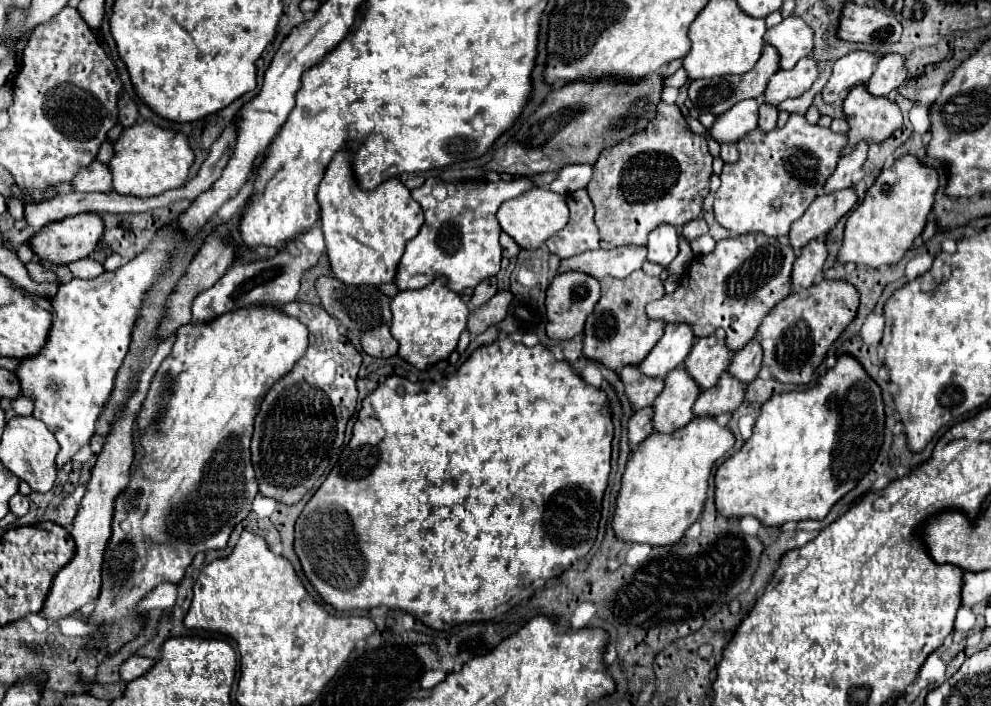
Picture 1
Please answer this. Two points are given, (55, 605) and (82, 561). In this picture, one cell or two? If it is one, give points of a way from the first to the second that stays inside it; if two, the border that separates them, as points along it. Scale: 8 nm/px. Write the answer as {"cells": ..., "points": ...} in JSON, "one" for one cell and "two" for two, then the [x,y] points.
{"cells":"one","points":[[59,587]]}

